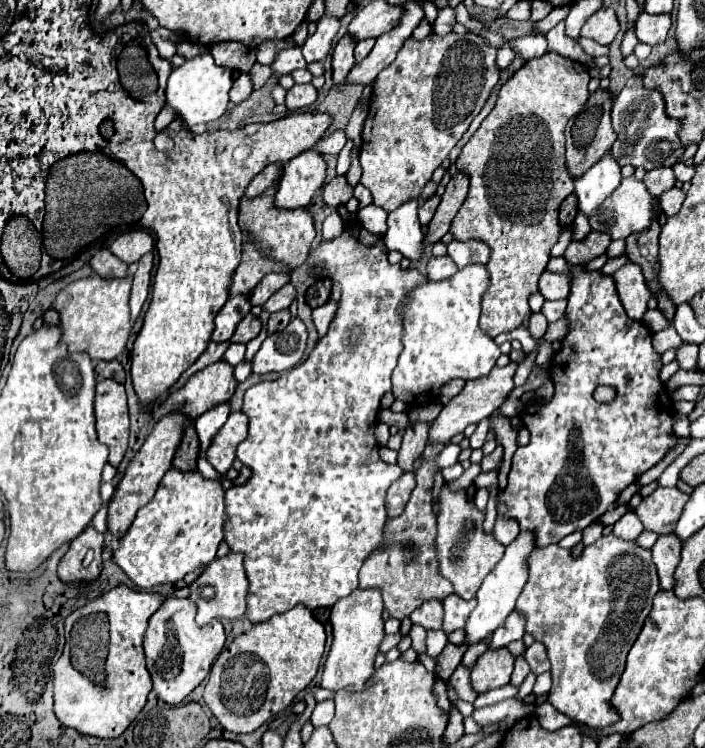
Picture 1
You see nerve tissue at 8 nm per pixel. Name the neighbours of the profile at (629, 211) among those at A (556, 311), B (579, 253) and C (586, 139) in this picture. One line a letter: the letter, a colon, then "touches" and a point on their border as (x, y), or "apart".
A: apart
B: touches (603, 231)
C: apart

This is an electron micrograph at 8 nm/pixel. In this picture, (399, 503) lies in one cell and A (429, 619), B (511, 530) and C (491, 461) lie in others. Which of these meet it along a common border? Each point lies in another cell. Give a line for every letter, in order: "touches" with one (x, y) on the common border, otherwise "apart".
A: apart
B: apart
C: apart

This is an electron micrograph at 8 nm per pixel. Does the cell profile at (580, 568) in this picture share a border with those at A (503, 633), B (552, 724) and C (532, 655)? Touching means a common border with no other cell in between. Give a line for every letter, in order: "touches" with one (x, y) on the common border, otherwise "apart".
A: touches (524, 619)
B: touches (560, 712)
C: touches (546, 652)

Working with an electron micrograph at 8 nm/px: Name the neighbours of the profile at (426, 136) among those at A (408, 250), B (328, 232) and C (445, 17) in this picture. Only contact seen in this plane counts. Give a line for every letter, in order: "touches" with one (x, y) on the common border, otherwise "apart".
A: touches (402, 204)
B: apart
C: touches (442, 35)

